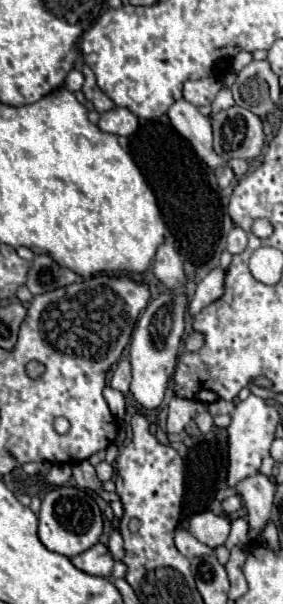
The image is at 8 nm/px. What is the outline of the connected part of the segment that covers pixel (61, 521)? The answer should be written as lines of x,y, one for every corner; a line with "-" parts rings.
57,486
43,496
39,510
39,540
47,550
71,558
97,544
101,532
103,514
89,492
73,486

